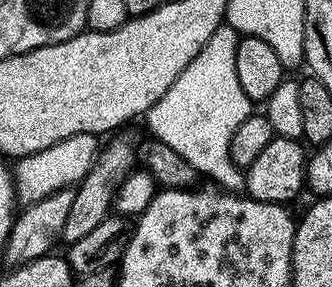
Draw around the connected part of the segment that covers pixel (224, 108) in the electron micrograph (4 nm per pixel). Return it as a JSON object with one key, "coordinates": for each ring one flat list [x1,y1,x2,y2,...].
{"coordinates":[[221,25,213,33,211,40,207,40,204,48,193,57,191,64,183,68,175,84,171,84,171,88,167,88,161,99,147,111,150,130,148,133,173,148,187,164,191,164,192,168,197,170,198,175,205,177,206,174,213,181,210,183,214,187,226,190,228,194,241,194,243,190,243,170,231,160,229,144,235,128,239,128,239,124,243,124,243,120,247,120,251,113,250,100,239,88,239,76,235,76,235,52,238,41,239,35,232,26]]}

